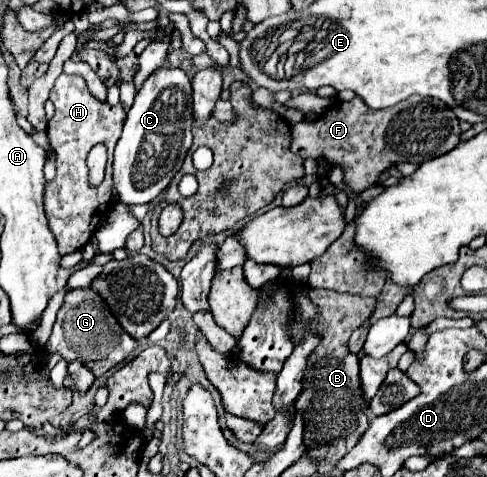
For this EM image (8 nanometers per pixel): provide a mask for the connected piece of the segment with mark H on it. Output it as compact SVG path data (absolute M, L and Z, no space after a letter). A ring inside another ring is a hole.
M60 74L54 88L50 90L50 100L54 102L54 116L48 122L48 138L52 148L56 150L56 178L44 188L44 210L46 218L50 218L50 232L58 242L60 254L70 254L80 250L94 230L102 224L106 212L114 204L112 190L112 152L120 138L122 124L126 118L126 110L122 102L116 106L94 98L80 76ZM104 142L108 148L108 166L106 178L100 186L90 184L86 156L94 144Z

